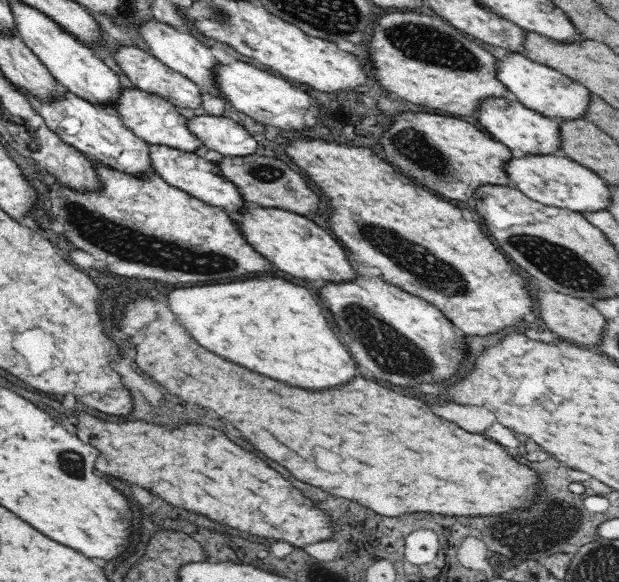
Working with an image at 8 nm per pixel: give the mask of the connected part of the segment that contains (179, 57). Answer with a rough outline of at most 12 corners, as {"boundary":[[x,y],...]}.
{"boundary":[[157,18],[133,29],[173,71],[226,102],[211,43]]}

